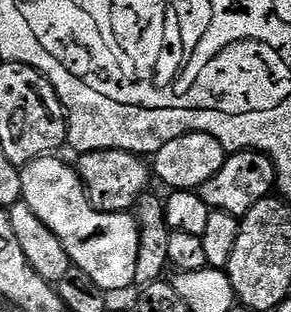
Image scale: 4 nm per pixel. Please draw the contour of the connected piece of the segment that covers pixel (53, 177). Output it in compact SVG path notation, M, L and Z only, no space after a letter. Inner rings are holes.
M42 155L39 159L34 159L31 163L26 163L20 170L21 189L23 190L22 202L29 205L29 209L33 209L33 213L37 213L37 217L41 217L41 221L45 221L45 225L49 225L49 229L53 229L55 236L61 241L61 245L65 245L65 249L69 253L72 264L78 270L89 273L89 277L93 277L93 281L97 281L97 285L102 291L114 293L114 291L123 291L129 288L135 282L135 270L137 269L137 249L139 248L139 222L131 213L105 213L95 208L87 199L87 191L83 187L83 182L79 180L78 170L74 166L71 167L65 160L59 159L55 155Z

